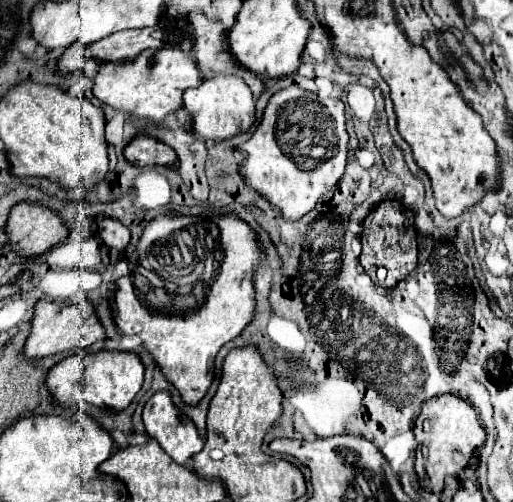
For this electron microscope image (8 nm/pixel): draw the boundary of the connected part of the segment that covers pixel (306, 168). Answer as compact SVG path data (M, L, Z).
M291 85L277 91L269 99L269 105L253 137L247 143L239 145L241 175L245 183L255 191L259 191L273 207L277 207L287 221L295 221L301 219L305 213L309 213L317 205L319 197L339 183L347 165L347 143L349 143L349 135L345 129L343 101L327 99L327 105L323 105L317 93Z

